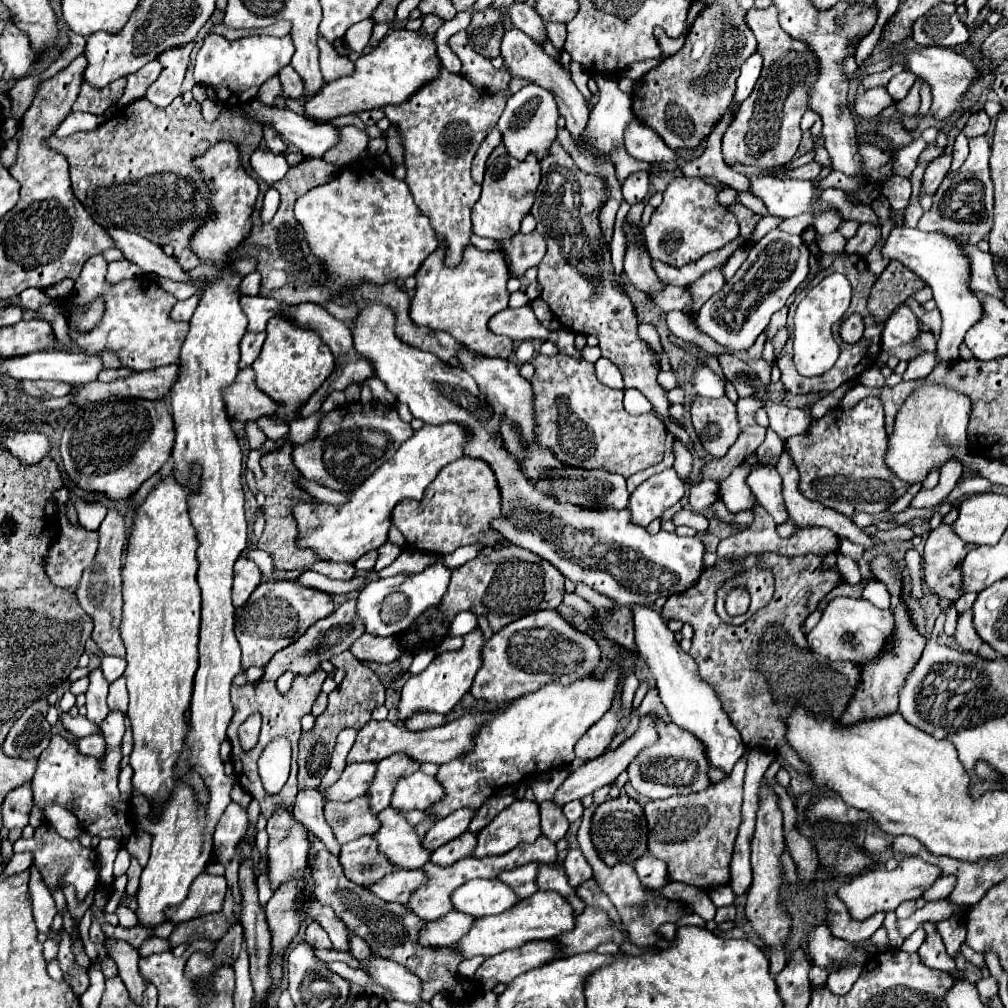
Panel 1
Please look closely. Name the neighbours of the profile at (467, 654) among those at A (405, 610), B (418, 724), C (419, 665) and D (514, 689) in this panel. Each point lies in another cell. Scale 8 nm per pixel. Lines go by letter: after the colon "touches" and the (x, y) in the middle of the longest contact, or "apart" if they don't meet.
A: apart
B: touches (427, 711)
C: touches (426, 667)
D: touches (478, 667)

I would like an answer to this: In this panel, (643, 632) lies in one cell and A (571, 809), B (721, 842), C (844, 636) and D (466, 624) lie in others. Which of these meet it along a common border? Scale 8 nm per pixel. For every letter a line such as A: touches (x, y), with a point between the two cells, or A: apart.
A: apart
B: touches (735, 764)
C: apart
D: apart

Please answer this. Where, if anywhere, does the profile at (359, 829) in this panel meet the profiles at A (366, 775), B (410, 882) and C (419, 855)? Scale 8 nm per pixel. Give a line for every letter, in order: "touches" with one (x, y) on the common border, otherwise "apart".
A: touches (347, 800)
B: apart
C: touches (379, 823)

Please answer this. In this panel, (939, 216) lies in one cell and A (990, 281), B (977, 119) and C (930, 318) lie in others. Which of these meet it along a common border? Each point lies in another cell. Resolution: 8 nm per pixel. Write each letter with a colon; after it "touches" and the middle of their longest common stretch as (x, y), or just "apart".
A: touches (969, 241)
B: touches (976, 136)
C: apart

